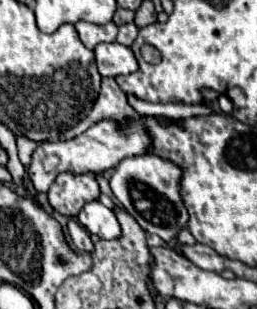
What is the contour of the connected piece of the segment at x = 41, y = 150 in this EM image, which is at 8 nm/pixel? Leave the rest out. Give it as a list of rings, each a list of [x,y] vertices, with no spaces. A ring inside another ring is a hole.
[[[99,121],[97,125],[89,127],[79,137],[41,143],[33,153],[33,161],[27,167],[27,173],[29,173],[35,189],[41,193],[47,193],[53,179],[57,179],[57,175],[61,175],[61,173],[71,173],[71,175],[103,173],[107,169],[113,169],[121,159],[135,157],[145,151],[149,151],[149,135],[141,123],[127,121],[127,123],[119,125],[115,121]]]

